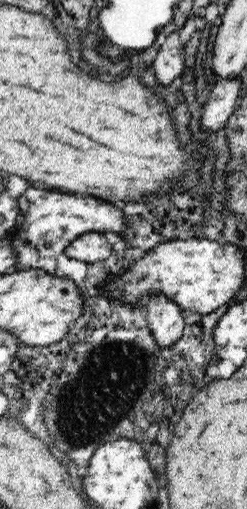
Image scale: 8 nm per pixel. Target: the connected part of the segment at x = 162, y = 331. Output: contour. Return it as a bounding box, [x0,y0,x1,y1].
[143,293,185,347]

